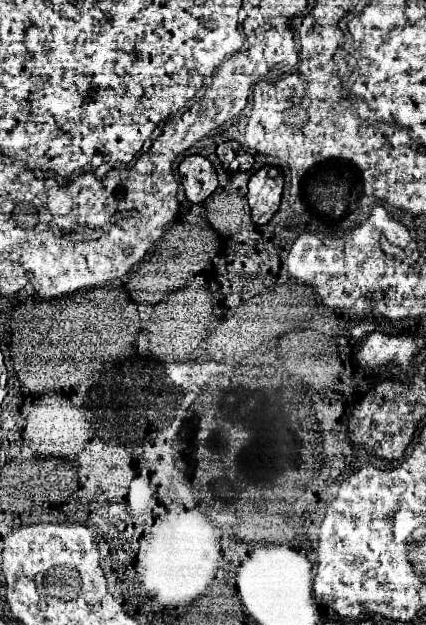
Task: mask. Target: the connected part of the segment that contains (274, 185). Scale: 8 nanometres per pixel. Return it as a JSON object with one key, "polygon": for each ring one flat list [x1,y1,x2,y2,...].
{"polygon":[[263,166,249,178,249,206,257,226,267,224,281,204,283,170,279,166]]}

